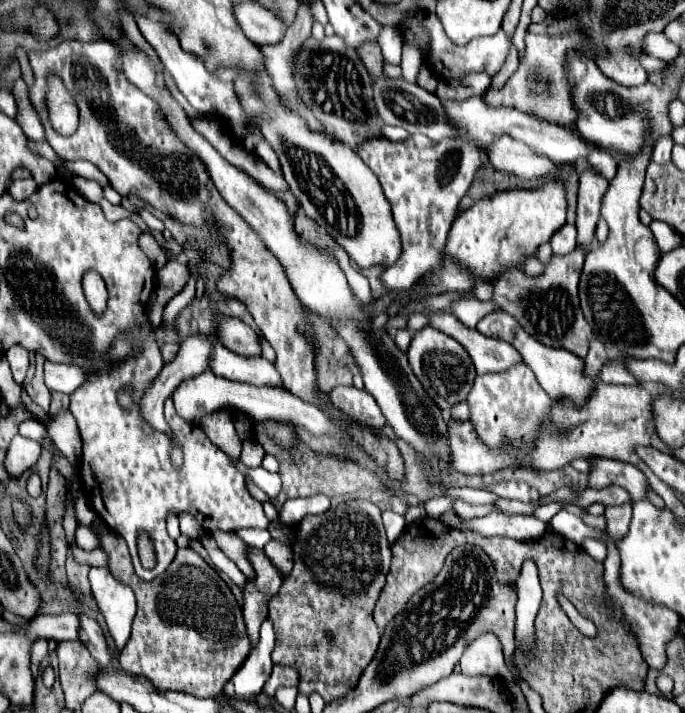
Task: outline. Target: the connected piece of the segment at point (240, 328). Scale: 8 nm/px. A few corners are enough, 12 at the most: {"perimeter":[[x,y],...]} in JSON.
{"perimeter":[[218,317],[224,347],[240,357],[260,357],[260,337],[234,317]]}

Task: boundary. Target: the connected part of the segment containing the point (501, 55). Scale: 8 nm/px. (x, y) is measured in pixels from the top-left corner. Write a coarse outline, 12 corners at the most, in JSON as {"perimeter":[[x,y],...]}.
{"perimeter":[[428,13],[432,69],[444,79],[494,75],[506,61],[504,31],[458,47]]}

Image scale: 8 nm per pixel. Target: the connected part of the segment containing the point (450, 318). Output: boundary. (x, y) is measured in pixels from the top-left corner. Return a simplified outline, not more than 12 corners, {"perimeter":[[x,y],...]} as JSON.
{"perimeter":[[452,313],[430,315],[472,357],[476,373],[500,373],[522,363],[502,339],[468,329]]}

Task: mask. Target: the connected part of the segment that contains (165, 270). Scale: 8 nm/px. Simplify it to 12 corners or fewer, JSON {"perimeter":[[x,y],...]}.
{"perimeter":[[168,261],[156,273],[148,315],[162,325],[166,303],[184,289],[184,263]]}

